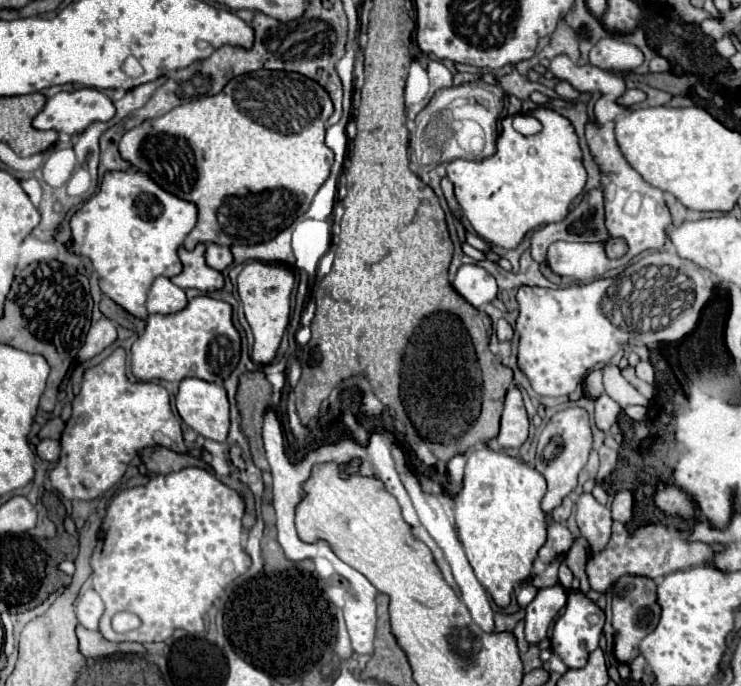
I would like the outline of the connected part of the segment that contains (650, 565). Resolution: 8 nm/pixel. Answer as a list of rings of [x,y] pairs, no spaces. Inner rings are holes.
[[[614,521],[612,537],[610,537],[608,545],[602,551],[590,555],[590,559],[586,563],[586,575],[590,579],[590,587],[594,591],[604,593],[622,575],[642,575],[642,577],[658,579],[658,577],[664,577],[672,571],[680,571],[680,569],[696,567],[696,565],[706,565],[712,559],[712,555],[722,551],[722,549],[724,549],[724,545],[720,545],[720,543],[708,545],[702,541],[688,541],[686,537],[680,535],[680,531],[676,527],[650,523],[644,527],[638,527],[634,533],[630,533],[624,523]]]

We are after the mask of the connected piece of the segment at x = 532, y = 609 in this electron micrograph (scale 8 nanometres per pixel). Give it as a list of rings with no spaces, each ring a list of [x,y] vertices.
[[[562,585],[540,589],[536,599],[526,607],[526,641],[538,645],[546,635],[552,619],[566,605],[566,593]]]

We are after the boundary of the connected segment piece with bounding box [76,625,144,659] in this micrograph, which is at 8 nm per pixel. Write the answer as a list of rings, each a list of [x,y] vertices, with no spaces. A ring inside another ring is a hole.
[[[78,625],[76,629],[78,641],[80,641],[80,653],[84,657],[106,657],[106,655],[114,655],[114,653],[124,653],[124,651],[144,651],[142,645],[136,643],[112,643],[106,641],[98,631],[88,631],[86,627]]]

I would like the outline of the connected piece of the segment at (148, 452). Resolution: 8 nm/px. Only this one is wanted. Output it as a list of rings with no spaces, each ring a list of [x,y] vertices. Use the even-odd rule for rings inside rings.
[[[148,447],[140,451],[140,459],[146,465],[148,471],[152,473],[170,473],[170,471],[180,471],[182,467],[204,467],[202,459],[190,457],[190,455],[180,455],[170,449],[162,447]]]

